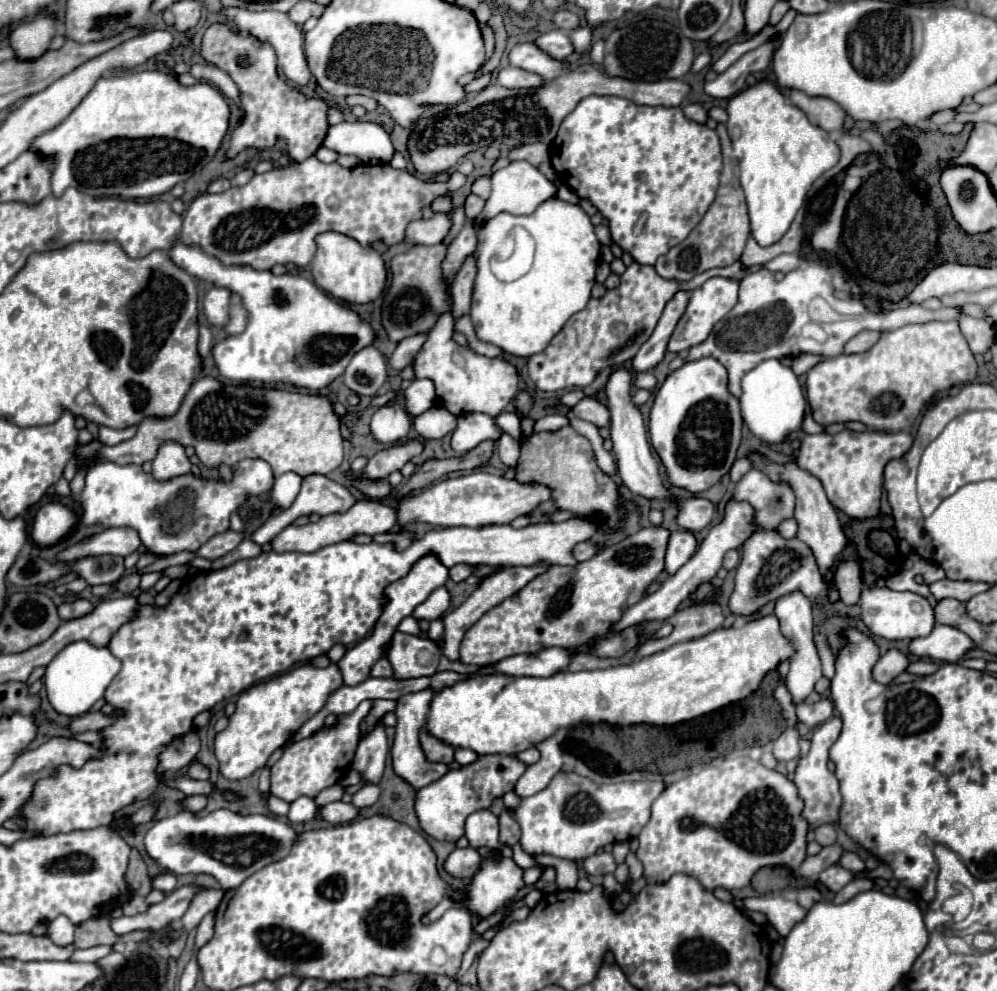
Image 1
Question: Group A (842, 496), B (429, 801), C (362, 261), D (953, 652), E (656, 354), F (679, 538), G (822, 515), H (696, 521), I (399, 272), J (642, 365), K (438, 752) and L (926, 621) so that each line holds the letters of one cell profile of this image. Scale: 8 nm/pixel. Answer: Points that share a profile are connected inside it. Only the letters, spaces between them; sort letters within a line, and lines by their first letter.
A
B
C
D
E J
F
G
H
I
K
L

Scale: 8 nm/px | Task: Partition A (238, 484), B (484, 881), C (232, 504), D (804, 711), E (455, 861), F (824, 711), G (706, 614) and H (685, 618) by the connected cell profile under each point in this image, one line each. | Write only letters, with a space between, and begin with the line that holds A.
A C
B
D F
E
G H

